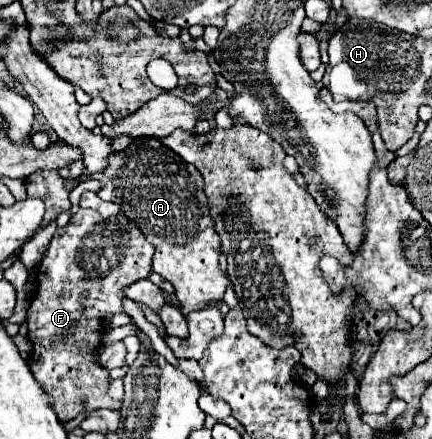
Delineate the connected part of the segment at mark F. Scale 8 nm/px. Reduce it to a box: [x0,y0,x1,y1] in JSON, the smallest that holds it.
[27,208,155,422]

